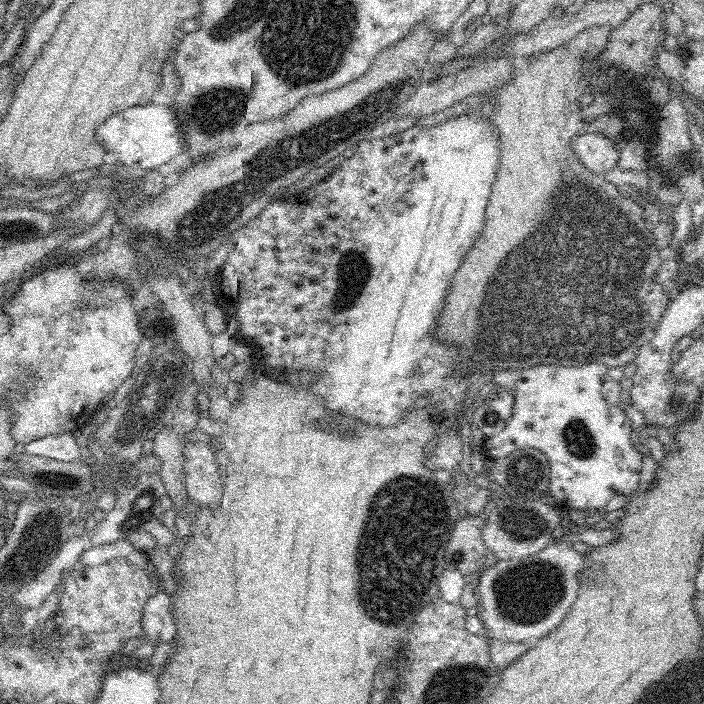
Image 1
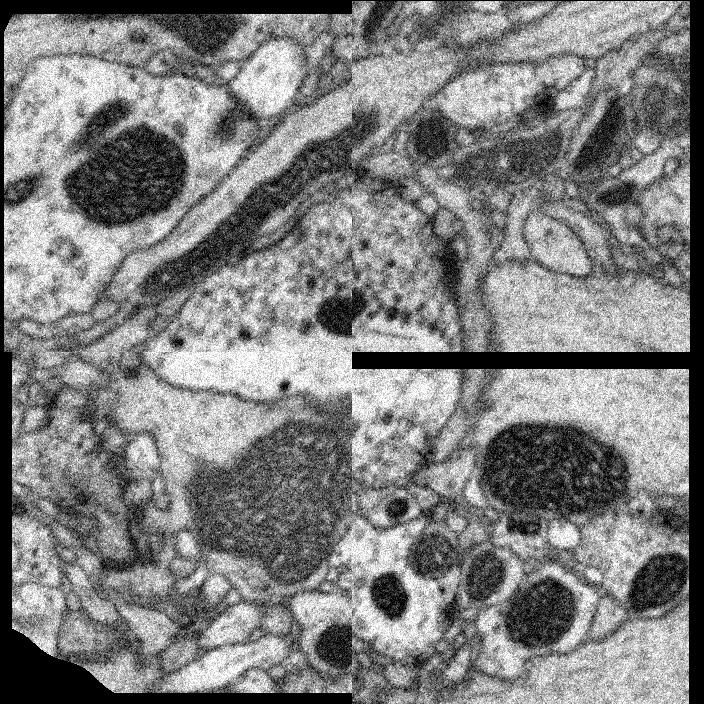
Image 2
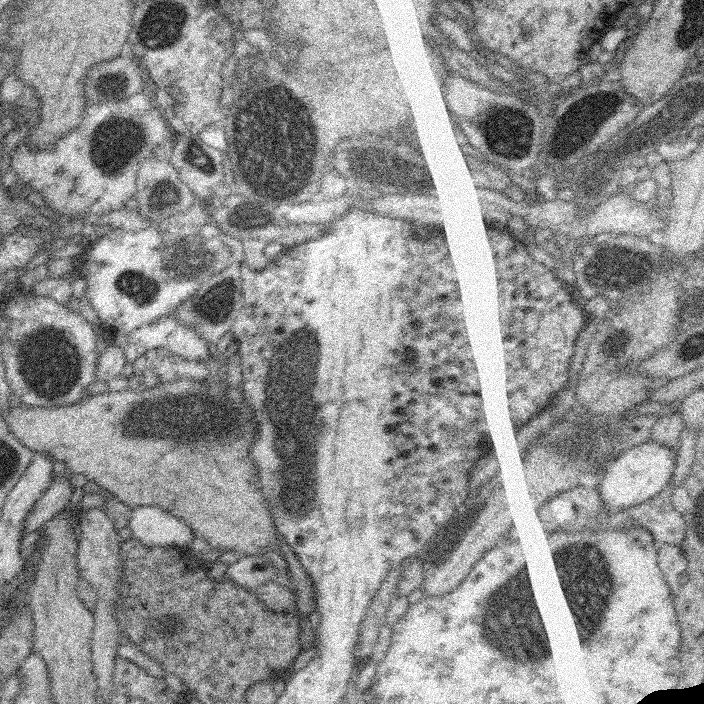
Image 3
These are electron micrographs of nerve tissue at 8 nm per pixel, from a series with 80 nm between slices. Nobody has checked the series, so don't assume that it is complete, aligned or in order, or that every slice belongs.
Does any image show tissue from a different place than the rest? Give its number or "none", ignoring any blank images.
none

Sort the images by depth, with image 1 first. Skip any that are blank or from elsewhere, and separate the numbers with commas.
1, 2, 3

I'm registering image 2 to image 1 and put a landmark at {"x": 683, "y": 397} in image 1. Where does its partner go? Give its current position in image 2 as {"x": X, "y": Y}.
{"x": 330, "y": 644}

